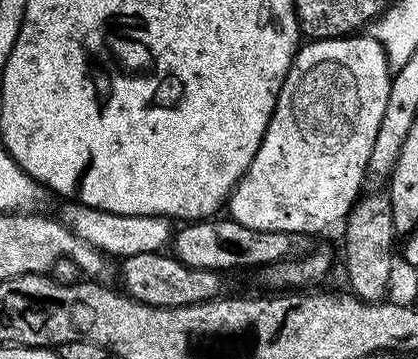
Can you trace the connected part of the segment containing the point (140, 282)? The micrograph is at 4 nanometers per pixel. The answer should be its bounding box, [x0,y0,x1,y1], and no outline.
[119,252,225,306]

